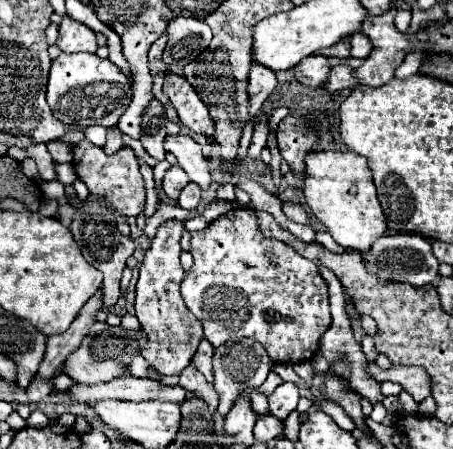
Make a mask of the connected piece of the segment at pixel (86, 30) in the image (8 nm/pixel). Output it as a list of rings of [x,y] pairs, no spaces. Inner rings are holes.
[[[64,17],[58,31],[60,31],[60,35],[58,35],[56,45],[64,53],[74,53],[74,51],[96,53],[96,49],[98,49],[96,33],[90,27],[82,25],[82,23],[78,23],[78,21],[70,19],[70,17]]]

